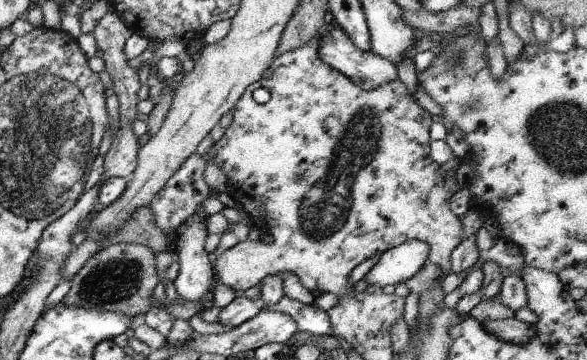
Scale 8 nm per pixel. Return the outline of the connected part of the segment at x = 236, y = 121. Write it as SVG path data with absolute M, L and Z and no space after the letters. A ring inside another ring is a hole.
M317 34L311 41L295 50L284 52L276 56L269 66L271 72L270 78L260 78L257 82L249 84L243 91L243 94L234 102L231 107L231 123L219 140L215 141L211 147L212 163L223 172L226 178L227 187L230 196L239 202L243 211L246 212L250 220L263 220L265 222L265 232L271 234L273 241L271 243L261 243L257 239L254 241L242 240L219 253L218 256L211 256L213 274L215 280L225 283L229 288L235 290L247 290L260 284L260 280L267 275L277 275L281 272L292 272L297 276L301 286L309 292L320 295L325 292L332 292L339 296L349 292L349 280L351 270L364 260L373 258L375 255L384 253L387 249L401 244L404 240L417 239L425 241L428 244L427 262L437 265L444 275L450 273L450 254L459 241L465 236L460 220L449 211L448 199L451 198L452 192L443 186L445 179L455 174L455 170L447 171L443 176L437 173L439 165L432 161L429 156L429 125L432 122L430 114L417 105L416 100L410 95L407 87L399 80L399 77L392 81L381 83L371 90L363 90L360 86L353 84L348 77L334 68L327 66L317 56L316 46L322 34ZM256 88L265 88L269 92L269 100L259 104L253 101L251 94ZM249 202L259 204L259 208L265 210L249 210Z

